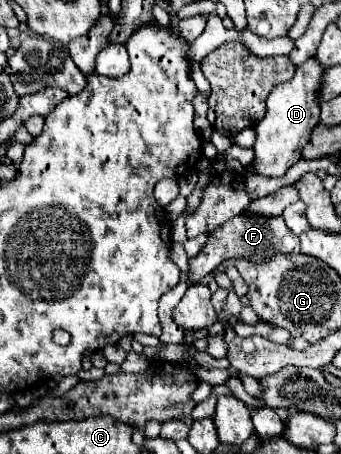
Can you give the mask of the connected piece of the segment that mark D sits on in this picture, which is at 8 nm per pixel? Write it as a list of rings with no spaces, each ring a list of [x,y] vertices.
[[[308,59],[306,63],[296,67],[296,75],[292,81],[278,85],[270,97],[268,97],[268,109],[266,115],[256,123],[256,143],[254,143],[254,161],[250,163],[252,171],[264,177],[282,177],[298,159],[302,153],[302,147],[308,143],[308,137],[312,129],[320,123],[320,105],[316,89],[320,87],[322,77],[320,65],[316,65],[314,59]]]

